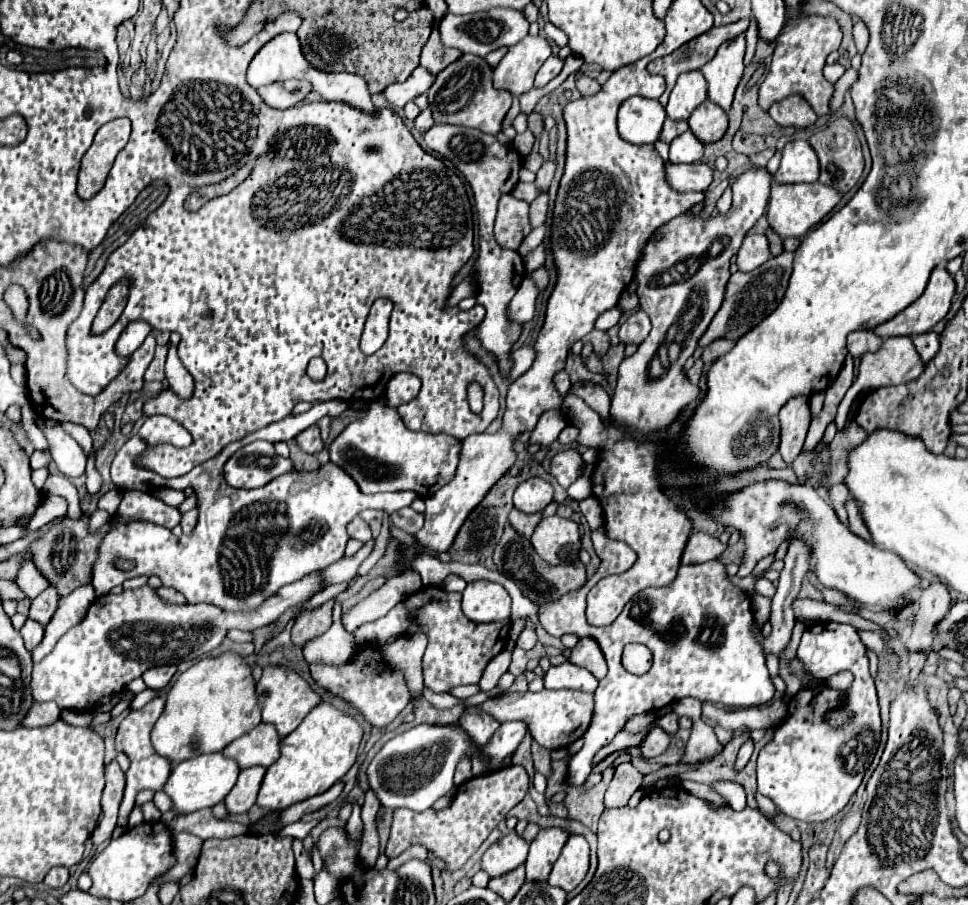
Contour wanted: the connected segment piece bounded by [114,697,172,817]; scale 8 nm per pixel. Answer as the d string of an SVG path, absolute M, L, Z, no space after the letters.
M164 697L160 699L154 699L150 701L148 705L144 705L142 709L138 711L130 711L130 715L120 723L118 727L118 733L116 733L116 751L118 753L126 753L128 759L130 759L130 769L126 771L126 789L124 789L124 799L122 799L122 805L120 805L120 817L122 815L130 815L132 807L134 807L134 797L140 789L152 789L152 791L160 791L162 789L162 783L166 783L166 775L170 775L170 767L172 763L164 757L160 757L152 743L150 743L150 729L154 727L156 719L160 717L164 709Z

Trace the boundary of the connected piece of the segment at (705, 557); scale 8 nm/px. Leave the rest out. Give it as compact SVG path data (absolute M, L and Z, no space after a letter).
M692 533L684 547L680 563L682 565L704 563L710 559L716 559L724 549L726 549L726 545L722 545L716 537L712 537L708 533Z

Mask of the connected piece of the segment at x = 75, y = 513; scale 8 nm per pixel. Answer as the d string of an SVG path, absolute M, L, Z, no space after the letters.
M50 475L48 481L44 483L42 491L58 493L58 495L66 497L66 501L68 501L68 515L72 515L72 519L80 519L82 517L82 509L78 505L76 487L68 481L68 477L64 477L64 475Z

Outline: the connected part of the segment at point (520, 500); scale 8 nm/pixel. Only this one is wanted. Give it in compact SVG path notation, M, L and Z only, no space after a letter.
M528 479L514 493L514 507L522 513L540 513L552 501L552 485L544 479Z

